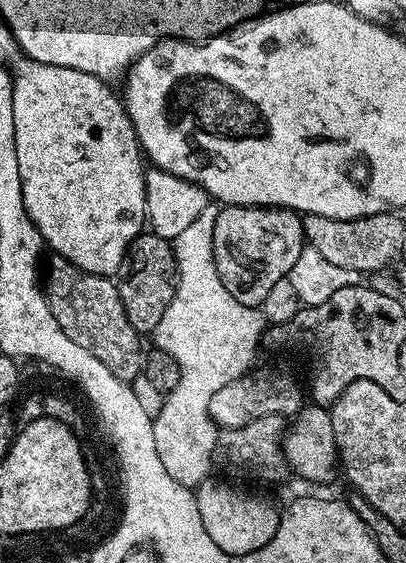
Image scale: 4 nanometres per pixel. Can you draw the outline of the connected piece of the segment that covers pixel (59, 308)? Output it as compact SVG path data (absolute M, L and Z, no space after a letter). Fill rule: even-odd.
M52 254L50 258L45 263L45 294L57 325L65 329L65 337L77 341L81 349L89 349L117 378L124 381L137 378L143 369L145 347L139 344L140 331L129 323L116 280L82 271L60 255Z

